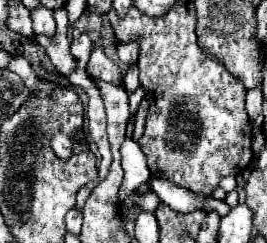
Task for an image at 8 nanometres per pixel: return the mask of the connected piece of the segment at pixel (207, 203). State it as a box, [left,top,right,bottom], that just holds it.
[147,177,230,215]

